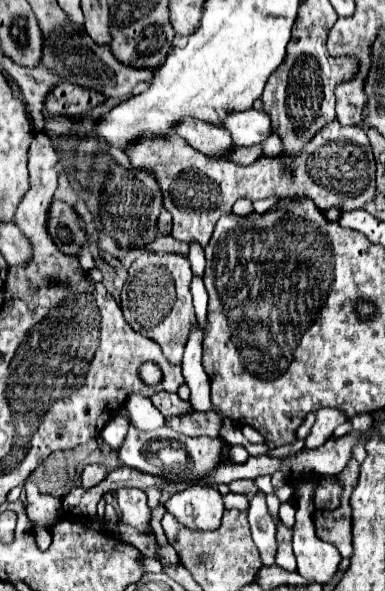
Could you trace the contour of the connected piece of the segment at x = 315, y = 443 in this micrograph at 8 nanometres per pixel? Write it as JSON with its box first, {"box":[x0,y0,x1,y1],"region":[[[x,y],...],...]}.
{"box":[304,408,346,448],"region":[[[320,408],[316,412],[316,422],[304,440],[304,448],[318,448],[320,444],[324,444],[342,422],[346,420],[344,416],[340,416],[340,412],[332,412],[332,408]]]}

